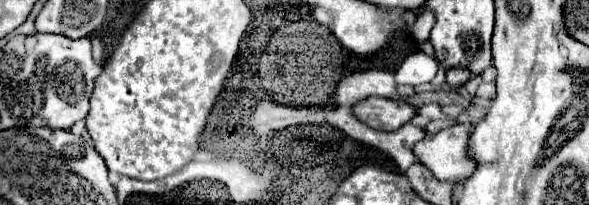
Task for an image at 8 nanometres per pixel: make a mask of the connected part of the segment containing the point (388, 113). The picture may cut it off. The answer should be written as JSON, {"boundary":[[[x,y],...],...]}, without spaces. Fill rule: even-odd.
{"boundary":[[[369,96],[353,104],[351,110],[353,116],[357,116],[357,120],[375,130],[397,130],[403,124],[407,124],[415,114],[415,108],[403,100],[397,102],[379,96]]]}

